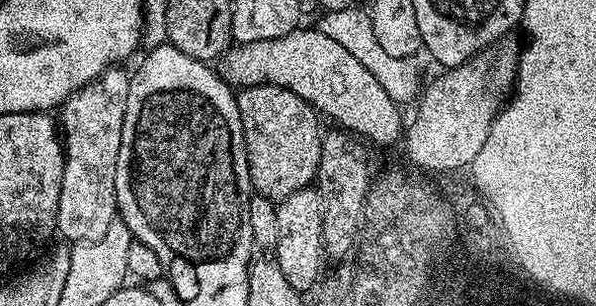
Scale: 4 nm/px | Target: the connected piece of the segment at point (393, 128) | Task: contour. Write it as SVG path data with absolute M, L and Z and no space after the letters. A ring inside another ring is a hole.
M299 26L295 31L283 34L283 38L230 47L220 57L220 75L238 89L260 84L286 88L313 105L322 117L330 116L328 119L332 123L349 128L370 145L396 145L403 131L398 101L389 97L375 74L371 74L355 54L350 54L316 27L305 27Z

